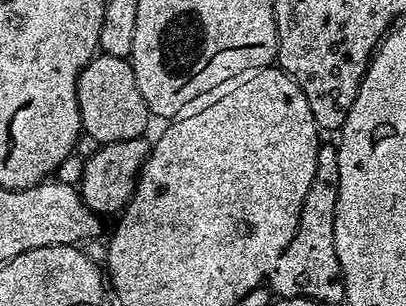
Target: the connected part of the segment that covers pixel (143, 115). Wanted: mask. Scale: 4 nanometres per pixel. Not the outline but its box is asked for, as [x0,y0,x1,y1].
[76,53,150,144]

